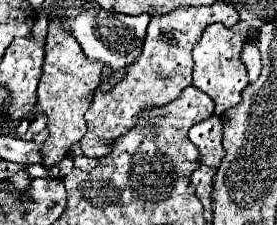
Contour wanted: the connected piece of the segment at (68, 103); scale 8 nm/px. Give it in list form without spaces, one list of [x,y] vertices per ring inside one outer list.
[[[59,21],[49,23],[43,75],[37,87],[39,107],[47,115],[47,129],[49,129],[47,141],[41,143],[41,165],[45,165],[47,171],[51,171],[51,167],[59,163],[71,151],[71,147],[85,135],[87,127],[83,115],[89,109],[95,87],[101,83],[101,67],[103,63],[85,59],[85,53],[81,51],[77,39],[67,29],[63,29]]]

